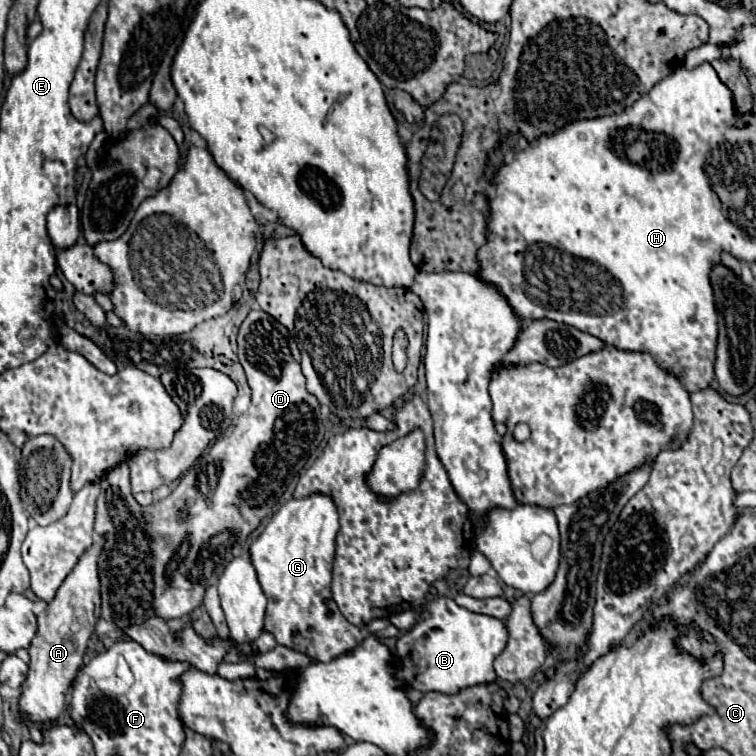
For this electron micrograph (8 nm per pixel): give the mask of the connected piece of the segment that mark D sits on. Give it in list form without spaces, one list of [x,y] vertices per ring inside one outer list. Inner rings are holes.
[[[253,308],[239,328],[237,344],[239,362],[245,368],[253,398],[249,410],[239,416],[231,436],[219,438],[211,446],[209,454],[199,460],[197,468],[191,468],[183,480],[179,480],[179,486],[169,494],[169,498],[159,500],[153,506],[140,506],[133,497],[125,462],[111,468],[101,480],[95,520],[95,532],[105,536],[105,544],[99,554],[101,616],[113,622],[117,628],[141,624],[151,616],[169,620],[191,614],[203,602],[207,584],[215,584],[223,566],[231,562],[231,558],[243,554],[241,544],[245,544],[247,536],[261,524],[265,516],[269,516],[291,480],[299,474],[307,458],[323,440],[323,430],[317,430],[319,402],[305,388],[305,378],[299,366],[299,348],[289,330],[261,308]],[[201,476],[205,478],[207,496],[199,490]]]

